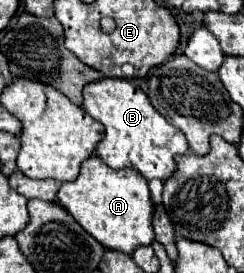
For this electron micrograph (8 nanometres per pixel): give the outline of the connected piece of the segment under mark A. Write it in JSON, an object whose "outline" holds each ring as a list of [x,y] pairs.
{"outline":[[[91,157],[81,165],[81,173],[75,181],[59,187],[57,199],[105,249],[131,255],[137,247],[151,245],[155,239],[151,227],[155,205],[151,201],[149,183],[135,169],[111,169],[99,157]]]}

